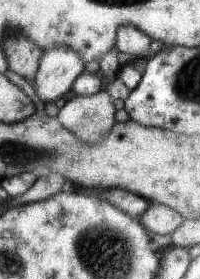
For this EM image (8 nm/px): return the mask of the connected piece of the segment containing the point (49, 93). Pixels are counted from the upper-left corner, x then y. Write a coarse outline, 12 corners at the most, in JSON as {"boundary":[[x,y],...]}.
{"boundary":[[43,50],[31,81],[37,99],[70,95],[83,71],[76,51]]}

